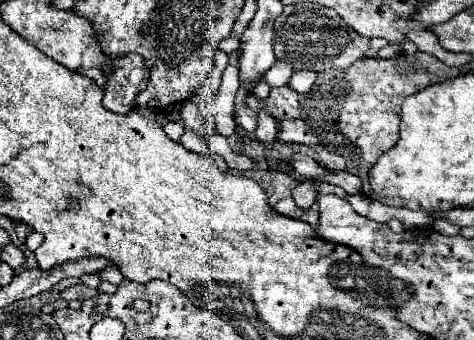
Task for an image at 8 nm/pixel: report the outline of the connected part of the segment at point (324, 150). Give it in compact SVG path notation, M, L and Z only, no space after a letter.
M424 52L398 54L390 60L364 58L338 74L336 70L320 72L308 94L282 86L272 88L266 100L258 100L256 94L250 92L246 104L252 110L266 110L282 122L282 132L278 134L280 142L306 144L320 156L328 170L344 170L358 178L366 178L380 154L390 150L398 140L402 100L432 84L456 78L458 74L458 68L450 68Z

